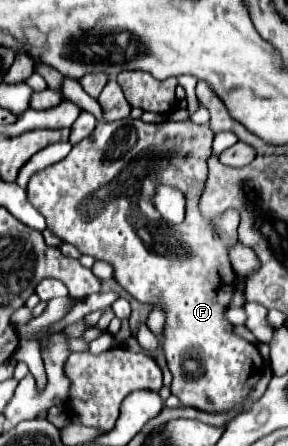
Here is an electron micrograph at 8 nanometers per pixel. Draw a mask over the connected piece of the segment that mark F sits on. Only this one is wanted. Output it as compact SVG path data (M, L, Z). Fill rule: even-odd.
M97 122L89 138L73 146L67 158L51 164L29 180L29 202L43 214L47 228L63 242L73 244L81 254L89 254L95 260L105 260L113 266L115 282L143 304L159 306L165 312L163 326L163 354L173 374L171 394L175 394L185 406L199 410L229 410L241 402L259 380L263 370L263 358L255 344L233 332L233 324L225 318L235 288L235 270L229 260L229 248L237 244L237 210L227 210L215 222L203 220L199 212L199 198L207 180L207 160L211 158L213 132L209 126L185 122L159 122L129 126L131 122ZM129 132L141 132L139 140L129 144ZM159 184L175 186L187 198L187 216L183 224L169 224L153 206L153 194Z

